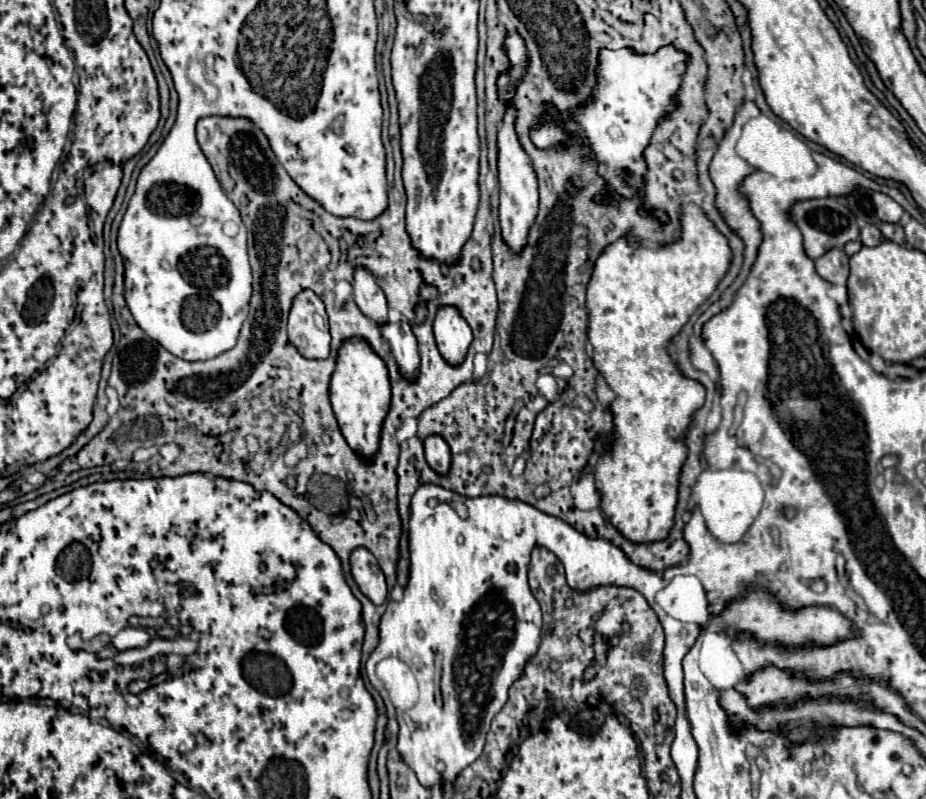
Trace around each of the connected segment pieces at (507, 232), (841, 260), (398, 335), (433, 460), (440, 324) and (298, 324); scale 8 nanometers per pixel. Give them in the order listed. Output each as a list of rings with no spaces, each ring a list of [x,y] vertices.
[[[509,106],[503,118],[503,126],[499,130],[499,222],[501,222],[501,236],[505,244],[511,248],[511,252],[521,252],[527,246],[527,234],[529,228],[535,222],[537,216],[537,204],[539,204],[539,194],[537,194],[537,176],[531,168],[531,160],[521,148],[515,128],[515,110]]]
[[[833,248],[825,252],[825,256],[815,260],[815,268],[817,268],[817,274],[827,282],[845,286],[849,278],[849,256],[843,250]]]
[[[401,320],[397,324],[387,322],[381,328],[381,334],[391,346],[391,356],[395,358],[395,362],[399,366],[399,374],[407,382],[415,382],[419,376],[419,352],[417,352],[417,340],[411,332],[409,322],[405,322],[405,320]]]
[[[429,436],[425,440],[425,458],[437,474],[445,476],[451,468],[451,452],[441,436]]]
[[[441,308],[441,312],[435,316],[433,328],[441,356],[451,366],[459,366],[465,360],[469,344],[473,340],[469,324],[465,324],[457,308]]]
[[[303,290],[293,300],[289,314],[289,342],[309,360],[323,360],[329,356],[331,334],[327,312],[311,290]]]

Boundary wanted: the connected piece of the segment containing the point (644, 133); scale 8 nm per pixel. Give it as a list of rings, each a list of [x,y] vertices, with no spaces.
[[[673,44],[661,46],[653,54],[639,54],[633,48],[601,48],[599,66],[595,72],[595,86],[589,100],[573,108],[569,112],[571,118],[563,118],[555,106],[547,104],[549,108],[541,116],[541,126],[529,130],[531,142],[537,148],[545,150],[553,146],[561,148],[569,134],[581,138],[581,142],[593,152],[593,158],[597,162],[597,174],[611,190],[595,196],[595,202],[617,206],[613,194],[633,198],[645,184],[647,164],[643,160],[643,150],[649,146],[655,126],[673,110],[677,110],[675,96],[685,76],[685,64],[687,54],[677,50]]]

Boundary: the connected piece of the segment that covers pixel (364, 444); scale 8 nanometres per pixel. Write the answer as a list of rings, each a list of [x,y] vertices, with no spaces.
[[[347,340],[339,350],[337,368],[331,378],[331,406],[349,448],[367,462],[371,462],[379,450],[381,426],[389,412],[389,402],[391,386],[385,362],[369,348],[365,340]]]

